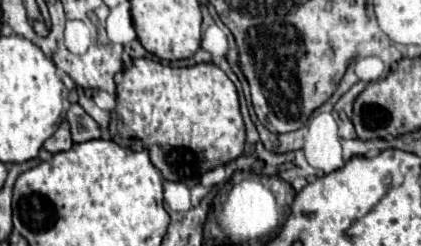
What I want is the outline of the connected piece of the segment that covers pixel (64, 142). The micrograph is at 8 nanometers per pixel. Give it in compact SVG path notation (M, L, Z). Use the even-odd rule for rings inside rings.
M63 121L59 125L59 129L45 141L45 149L51 153L59 153L59 151L69 151L73 145L71 141L71 131L69 131L69 123Z

